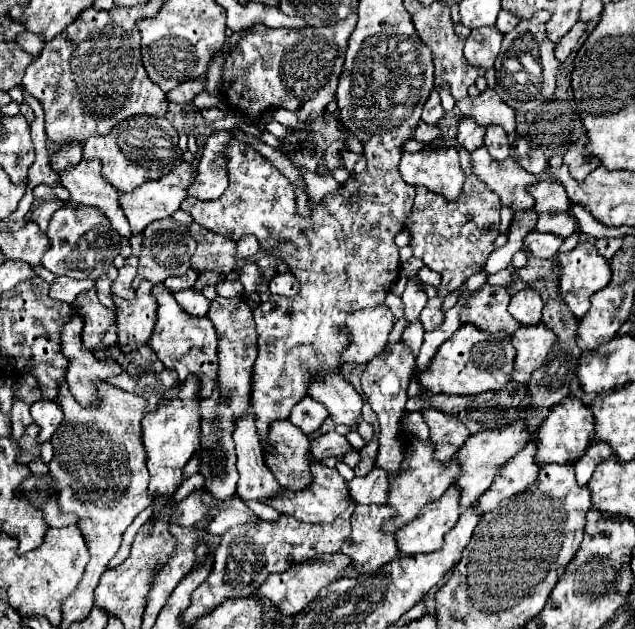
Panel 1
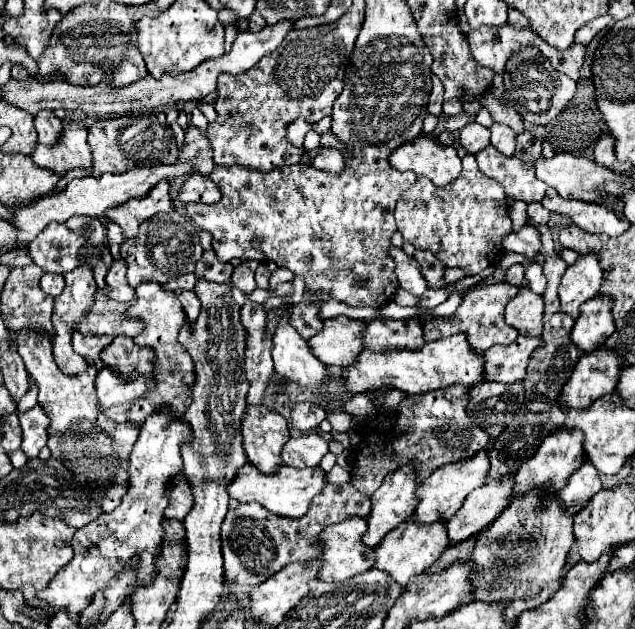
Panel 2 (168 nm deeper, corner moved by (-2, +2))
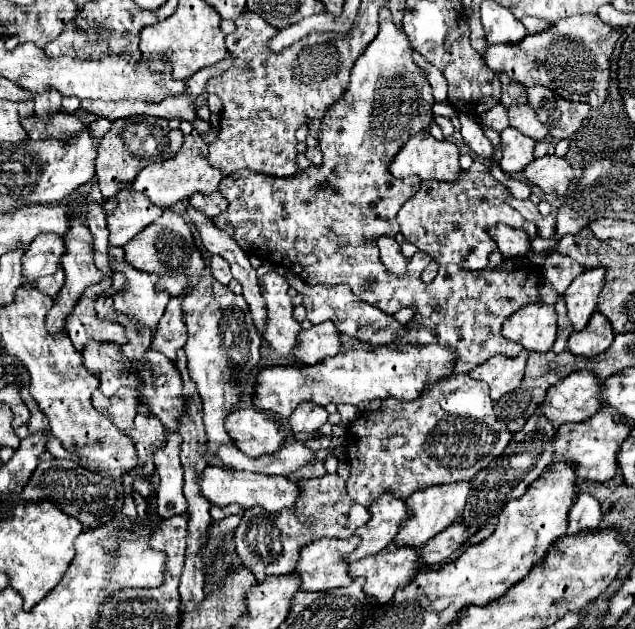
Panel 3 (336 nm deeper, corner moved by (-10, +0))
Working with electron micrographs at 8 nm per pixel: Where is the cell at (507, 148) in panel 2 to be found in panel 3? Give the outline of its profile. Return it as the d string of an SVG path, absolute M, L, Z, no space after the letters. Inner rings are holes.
M506 127L502 133L502 159L500 159L500 167L506 173L512 171L522 171L526 167L526 163L530 163L532 157L532 149L534 149L534 139L526 137L524 133L520 133L514 127Z

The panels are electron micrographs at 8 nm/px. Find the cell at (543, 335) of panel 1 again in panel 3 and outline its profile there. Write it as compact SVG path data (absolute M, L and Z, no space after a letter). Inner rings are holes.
M522 351L516 357L508 357L502 353L494 355L486 363L474 367L470 371L470 377L486 381L490 385L490 397L496 401L504 393L514 391L520 385L520 381L524 379L528 355L530 355L530 351Z

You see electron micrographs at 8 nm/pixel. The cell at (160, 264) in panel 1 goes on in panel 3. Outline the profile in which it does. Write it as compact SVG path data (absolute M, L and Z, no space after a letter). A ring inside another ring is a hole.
M166 209L162 217L158 217L154 223L150 223L142 233L138 233L130 243L124 247L126 263L130 263L134 269L148 271L148 273L158 273L158 275L202 275L204 273L204 257L200 249L194 243L192 229L188 221L174 211Z

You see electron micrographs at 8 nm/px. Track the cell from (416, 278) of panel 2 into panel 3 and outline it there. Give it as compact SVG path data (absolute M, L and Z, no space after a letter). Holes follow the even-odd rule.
M380 237L378 239L378 249L380 249L380 259L382 259L382 263L386 265L386 269L390 273L406 275L410 259L402 255L400 245L396 243L396 239L392 239L392 237Z

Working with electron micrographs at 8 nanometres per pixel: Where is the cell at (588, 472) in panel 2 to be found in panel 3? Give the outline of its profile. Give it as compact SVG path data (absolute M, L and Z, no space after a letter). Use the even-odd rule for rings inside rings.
M582 493L576 497L574 505L570 507L568 513L568 531L582 531L582 527L598 527L602 519L600 511L600 501L594 495Z

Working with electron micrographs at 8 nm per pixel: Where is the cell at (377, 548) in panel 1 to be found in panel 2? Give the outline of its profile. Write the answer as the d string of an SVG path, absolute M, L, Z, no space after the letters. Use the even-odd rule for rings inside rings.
M352 517L352 519L346 519L338 525L332 525L332 527L326 527L322 531L322 537L320 537L320 547L322 547L322 567L318 571L318 579L320 581L346 581L358 573L364 573L368 569L372 569L374 565L374 549L372 547L366 547L362 543L362 535L366 531L366 519L360 519L360 517Z

